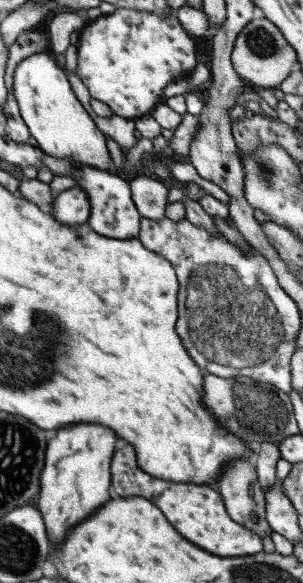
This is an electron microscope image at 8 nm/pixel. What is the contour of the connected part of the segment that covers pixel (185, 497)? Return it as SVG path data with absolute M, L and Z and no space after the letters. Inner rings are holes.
M126 444L118 450L114 450L114 456L110 460L110 488L114 496L142 496L150 498L154 506L166 516L166 520L188 540L200 546L202 550L222 556L222 558L244 558L254 556L262 552L262 542L256 534L250 534L246 528L238 526L234 520L230 520L222 498L214 488L208 486L196 486L196 484L176 484L176 482L164 482L158 478L150 478L148 474L142 474L136 466L134 450Z

